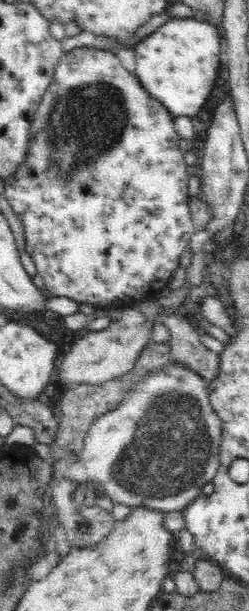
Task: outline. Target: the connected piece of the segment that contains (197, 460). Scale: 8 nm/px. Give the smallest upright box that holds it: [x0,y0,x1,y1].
[77,361,222,512]

